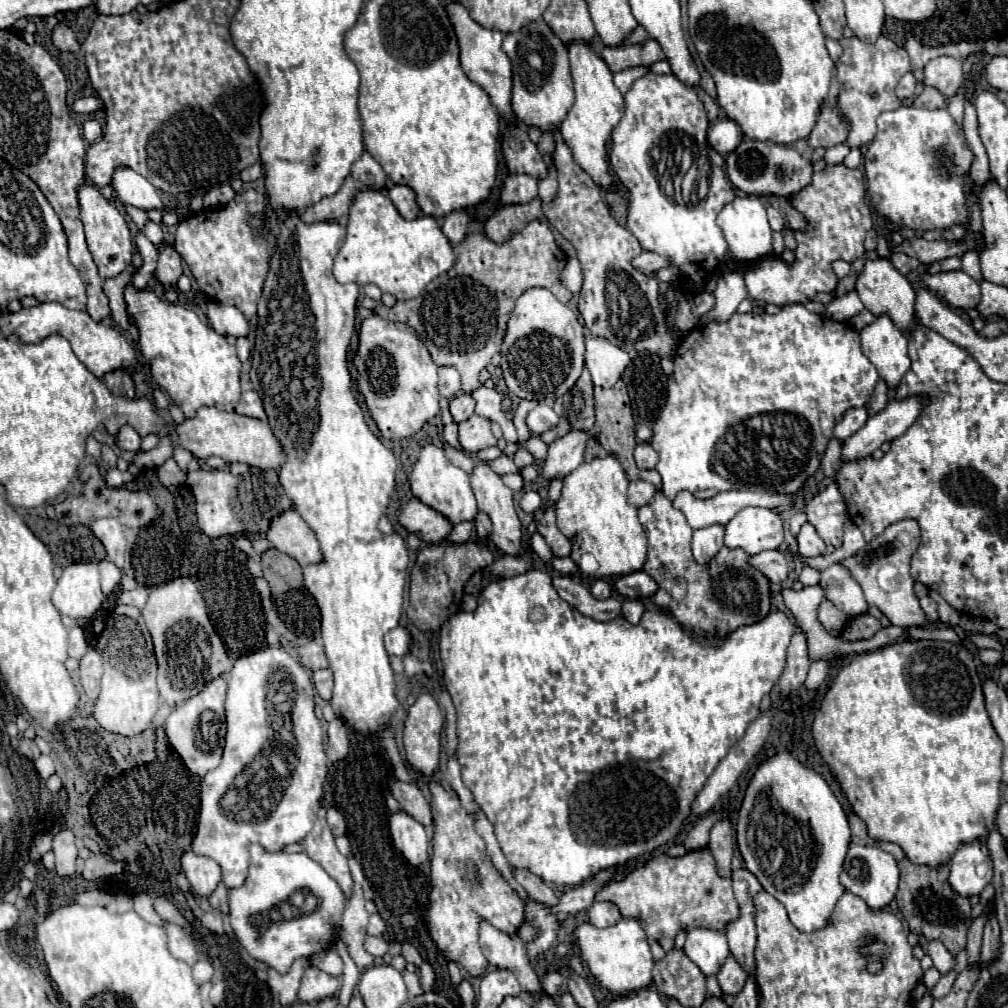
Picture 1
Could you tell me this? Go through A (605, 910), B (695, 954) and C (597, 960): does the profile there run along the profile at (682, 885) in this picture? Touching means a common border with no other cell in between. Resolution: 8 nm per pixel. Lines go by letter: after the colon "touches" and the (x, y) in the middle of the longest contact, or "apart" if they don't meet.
A: touches (614, 904)
B: touches (706, 928)
C: touches (641, 925)

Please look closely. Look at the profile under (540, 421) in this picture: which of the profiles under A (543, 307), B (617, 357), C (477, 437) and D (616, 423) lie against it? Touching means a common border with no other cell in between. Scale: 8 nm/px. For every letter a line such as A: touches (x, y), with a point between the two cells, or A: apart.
A: touches (546, 404)
B: apart
C: apart
D: apart

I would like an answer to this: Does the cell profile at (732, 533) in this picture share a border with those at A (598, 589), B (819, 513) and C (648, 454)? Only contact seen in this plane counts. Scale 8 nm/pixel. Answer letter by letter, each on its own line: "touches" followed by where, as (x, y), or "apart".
A: apart
B: apart
C: apart

